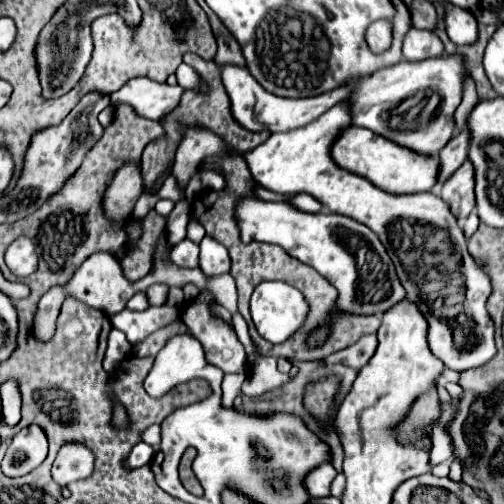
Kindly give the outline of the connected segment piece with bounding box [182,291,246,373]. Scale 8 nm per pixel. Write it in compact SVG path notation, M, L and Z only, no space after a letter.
M203 291L190 302L190 305L189 303L185 304L182 310L182 320L188 330L190 330L189 332L204 345L206 359L212 365L220 367L224 373L244 373L246 371L246 351L244 351L244 345L240 343L232 323L224 325L224 321L216 321L216 317L212 317L212 309L210 309L212 301L214 299L211 294Z

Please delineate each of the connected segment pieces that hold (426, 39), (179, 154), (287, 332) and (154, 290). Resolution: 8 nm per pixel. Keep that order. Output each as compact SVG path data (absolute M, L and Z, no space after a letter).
M412 27L410 33L406 35L406 45L402 47L402 53L408 61L422 61L442 55L444 45L434 31Z
M184 129L182 143L176 151L176 161L172 167L172 175L178 185L188 185L192 175L198 171L198 163L210 155L222 155L226 151L224 141L206 129Z
M266 281L254 289L250 311L252 311L252 319L258 333L270 343L282 343L304 323L306 313L308 313L308 303L304 301L302 293L294 289L292 285L282 283L282 281Z
M154 284L148 288L146 295L148 295L148 303L150 305L162 305L166 301L166 291L169 287L164 284Z

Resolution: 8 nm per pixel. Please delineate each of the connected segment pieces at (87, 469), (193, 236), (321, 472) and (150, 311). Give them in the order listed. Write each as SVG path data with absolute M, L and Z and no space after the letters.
M66 441L60 447L58 457L52 465L52 479L58 485L82 481L88 475L92 475L94 461L96 461L96 455L92 449L88 449L88 445L80 441Z
M190 219L190 223L188 223L188 239L194 241L194 243L200 243L204 239L204 235L206 235L204 227L200 223L196 223L196 221Z
M320 465L312 473L306 475L306 485L308 493L312 497L328 497L330 495L330 483L336 477L336 469L332 465Z
M170 305L162 307L148 307L144 311L130 311L124 309L116 315L110 317L114 329L122 329L126 339L130 343L140 343L154 331L170 325L172 321L178 319L178 311Z

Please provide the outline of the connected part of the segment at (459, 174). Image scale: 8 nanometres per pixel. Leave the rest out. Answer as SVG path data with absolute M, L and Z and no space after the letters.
M464 161L464 165L460 165L460 169L456 169L456 173L448 177L448 181L444 181L440 197L450 205L456 219L464 221L470 215L470 211L476 205L472 161Z

